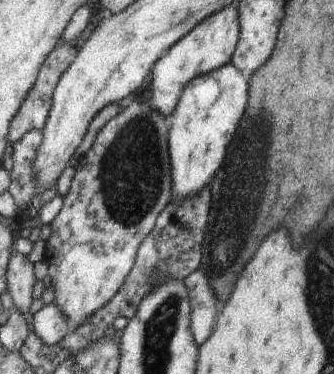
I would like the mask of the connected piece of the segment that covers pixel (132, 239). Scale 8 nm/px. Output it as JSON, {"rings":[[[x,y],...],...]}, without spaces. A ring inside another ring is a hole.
{"rings":[[[133,99],[129,105],[124,105],[119,115],[110,119],[101,131],[94,137],[91,149],[83,155],[81,159],[74,162],[76,175],[72,180],[69,192],[63,197],[63,206],[55,219],[50,223],[51,235],[46,241],[44,251],[44,259],[48,265],[48,275],[51,279],[51,286],[54,289],[54,302],[57,307],[64,313],[69,321],[69,325],[79,327],[83,325],[99,308],[104,305],[119,291],[119,288],[126,280],[127,274],[134,266],[139,246],[143,240],[149,235],[156,224],[157,216],[168,206],[172,199],[171,187],[171,166],[168,154],[168,131],[170,130],[169,119],[164,118],[159,112],[149,107],[146,101],[138,101]]]}

